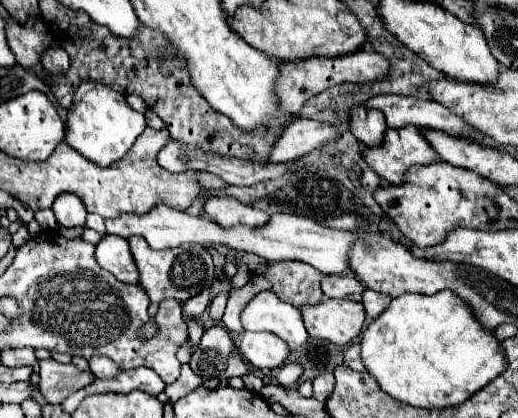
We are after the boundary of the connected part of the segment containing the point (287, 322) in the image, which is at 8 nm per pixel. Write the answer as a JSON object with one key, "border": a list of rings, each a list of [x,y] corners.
{"border":[[[271,291],[257,293],[241,313],[241,323],[247,331],[269,331],[289,345],[289,361],[297,361],[297,353],[307,345],[307,331],[301,313],[279,301]]]}

